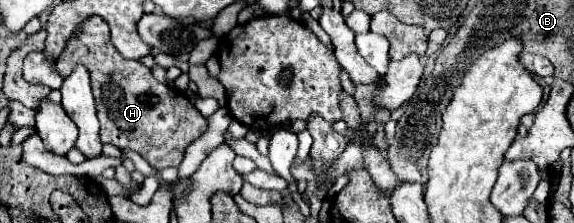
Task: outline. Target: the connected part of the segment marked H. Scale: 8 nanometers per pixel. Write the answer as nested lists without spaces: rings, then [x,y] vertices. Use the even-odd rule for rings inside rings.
[[[102,17],[84,21],[82,33],[66,45],[56,61],[56,69],[62,77],[70,75],[76,65],[86,65],[92,79],[102,143],[112,143],[120,149],[134,149],[152,167],[162,169],[178,167],[186,147],[206,131],[206,119],[182,91],[160,83],[142,63],[118,55],[110,43],[108,23]]]

